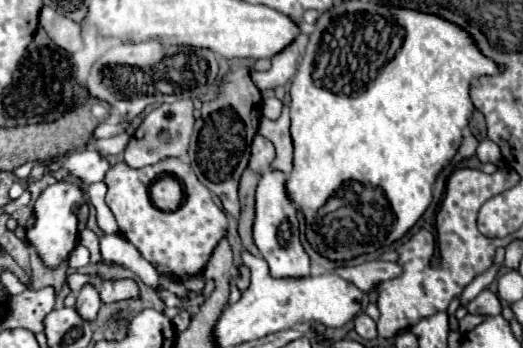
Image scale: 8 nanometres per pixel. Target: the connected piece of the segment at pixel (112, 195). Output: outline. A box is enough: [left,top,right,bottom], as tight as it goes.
[104,158,228,278]

